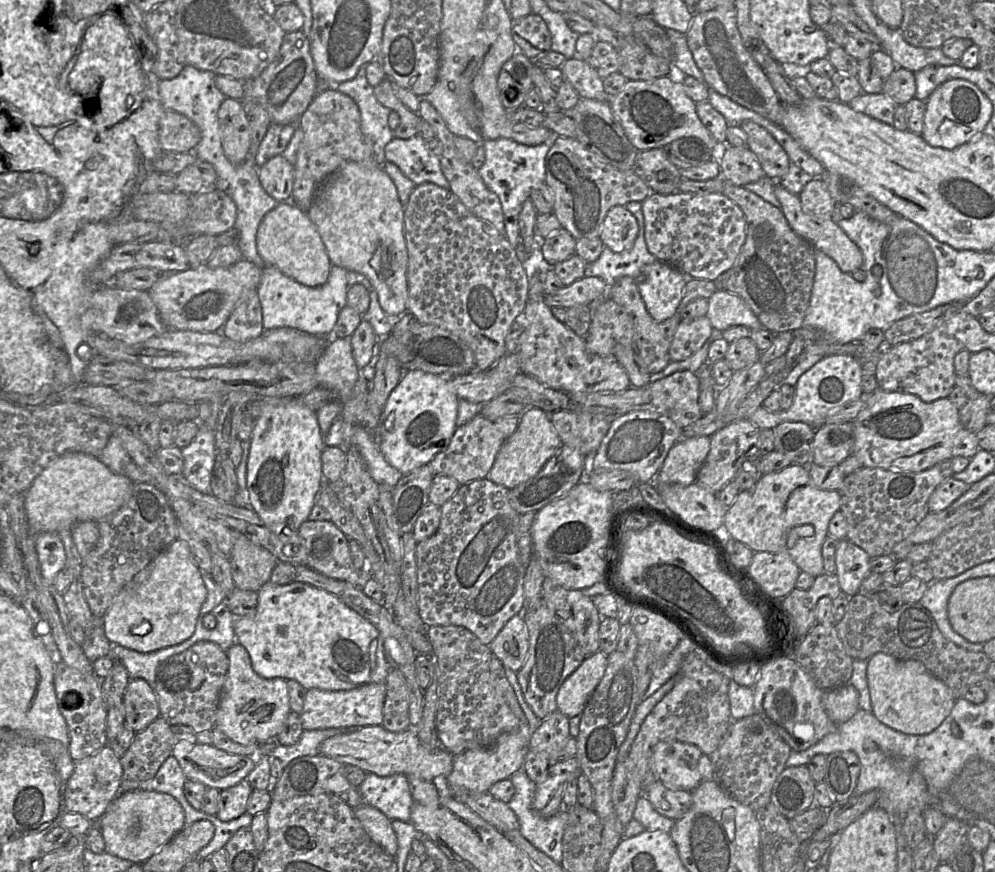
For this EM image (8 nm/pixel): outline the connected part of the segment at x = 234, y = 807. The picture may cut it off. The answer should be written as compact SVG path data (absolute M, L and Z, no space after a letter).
M246 778L231 788L220 790L216 817L227 822L246 813L247 802L252 792L253 789Z

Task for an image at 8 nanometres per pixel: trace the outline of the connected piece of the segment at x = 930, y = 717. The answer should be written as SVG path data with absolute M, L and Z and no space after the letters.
M876 653L868 660L867 683L873 715L882 724L909 735L934 731L951 713L955 698L951 690L919 661L899 660Z

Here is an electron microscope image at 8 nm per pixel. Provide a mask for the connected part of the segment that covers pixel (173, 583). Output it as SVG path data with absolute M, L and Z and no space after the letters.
M175 539L117 594L102 618L107 639L116 645L148 653L191 637L207 589L186 541Z

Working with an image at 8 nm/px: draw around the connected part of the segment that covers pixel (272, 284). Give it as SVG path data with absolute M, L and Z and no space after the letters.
M332 265L328 280L319 287L304 286L276 267L262 268L258 296L264 331L290 327L316 336L332 336L340 311L347 305L347 270Z

